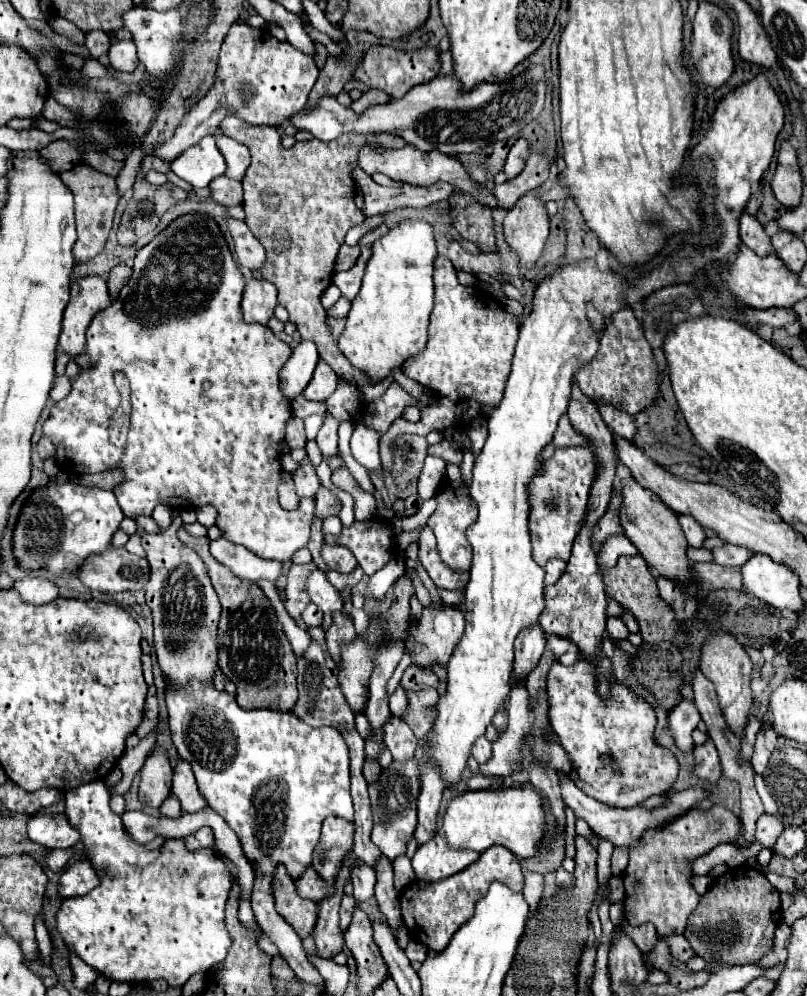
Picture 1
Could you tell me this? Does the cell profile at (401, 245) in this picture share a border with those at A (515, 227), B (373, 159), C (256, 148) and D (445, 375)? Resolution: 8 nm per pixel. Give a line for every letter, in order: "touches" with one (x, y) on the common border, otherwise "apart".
A: apart
B: apart
C: touches (352, 363)
D: touches (429, 314)

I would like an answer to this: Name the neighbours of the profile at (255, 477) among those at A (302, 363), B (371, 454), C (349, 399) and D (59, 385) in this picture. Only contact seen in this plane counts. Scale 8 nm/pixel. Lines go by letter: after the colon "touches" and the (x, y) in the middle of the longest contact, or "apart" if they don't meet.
A: touches (279, 378)
B: apart
C: apart
D: touches (67, 394)

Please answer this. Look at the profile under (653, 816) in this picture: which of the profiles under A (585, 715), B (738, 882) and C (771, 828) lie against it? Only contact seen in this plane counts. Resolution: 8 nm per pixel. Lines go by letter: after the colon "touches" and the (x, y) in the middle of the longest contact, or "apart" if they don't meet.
A: touches (596, 799)
B: apart
C: apart

